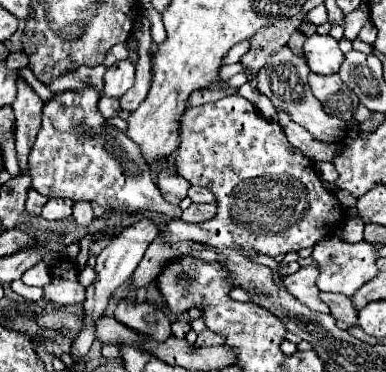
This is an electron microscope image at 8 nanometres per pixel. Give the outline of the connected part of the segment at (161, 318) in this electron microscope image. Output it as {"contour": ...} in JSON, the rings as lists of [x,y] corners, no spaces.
{"contour":[[[120,300],[116,306],[116,320],[130,326],[132,330],[138,330],[142,334],[152,336],[154,340],[168,338],[170,332],[170,320],[162,310],[156,310],[150,304],[136,304],[128,300]]]}

